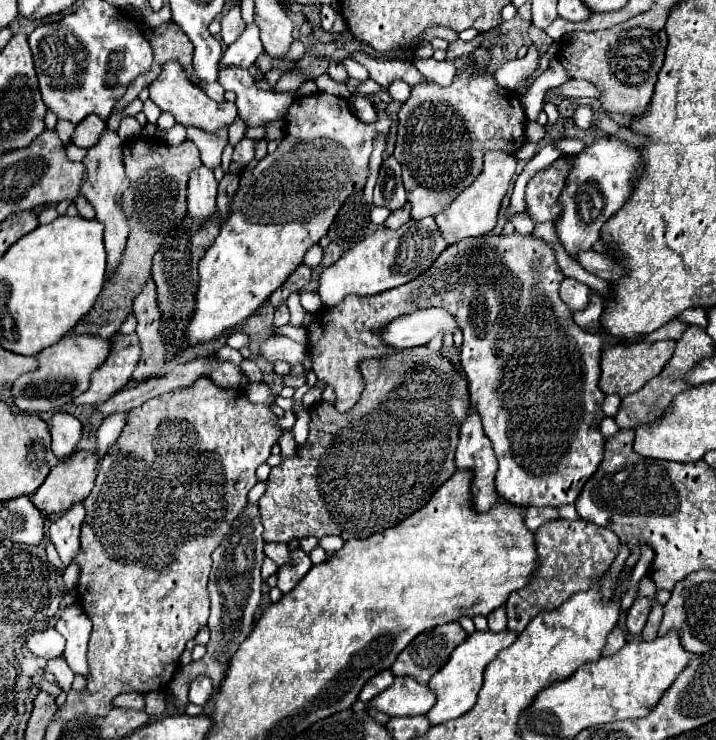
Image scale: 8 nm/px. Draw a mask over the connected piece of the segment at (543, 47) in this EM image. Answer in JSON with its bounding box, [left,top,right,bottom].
[528,26,552,54]

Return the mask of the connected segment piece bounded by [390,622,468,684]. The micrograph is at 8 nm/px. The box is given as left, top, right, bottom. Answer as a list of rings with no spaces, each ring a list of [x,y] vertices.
[[[448,622],[448,624],[442,624],[442,626],[436,626],[434,630],[428,630],[428,632],[422,632],[418,634],[396,658],[394,666],[390,668],[394,672],[394,676],[412,676],[414,680],[422,682],[422,684],[428,684],[428,680],[432,678],[432,674],[436,674],[448,660],[450,660],[450,654],[454,652],[456,646],[460,646],[464,640],[468,638],[468,634],[464,632],[464,628],[458,624],[458,622]]]

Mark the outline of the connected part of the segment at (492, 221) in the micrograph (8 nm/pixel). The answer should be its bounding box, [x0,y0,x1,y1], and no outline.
[434,150,518,244]

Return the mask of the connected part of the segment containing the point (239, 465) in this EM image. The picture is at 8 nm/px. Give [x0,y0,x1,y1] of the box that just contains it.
[54,378,282,724]

